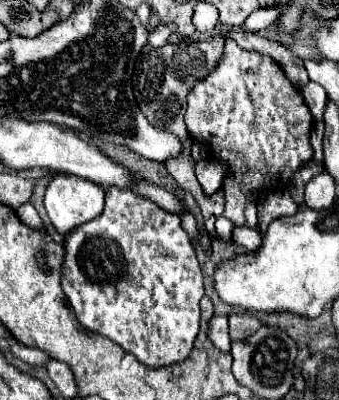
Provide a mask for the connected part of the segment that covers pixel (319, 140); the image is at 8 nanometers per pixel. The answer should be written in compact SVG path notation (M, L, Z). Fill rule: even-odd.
M319 120L319 122L315 122L315 126L313 126L311 144L313 144L313 150L315 150L313 160L321 164L321 160L323 160L323 122L321 122L321 120Z

